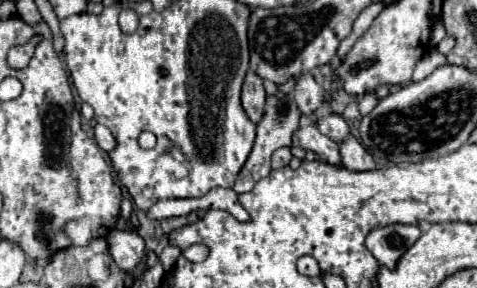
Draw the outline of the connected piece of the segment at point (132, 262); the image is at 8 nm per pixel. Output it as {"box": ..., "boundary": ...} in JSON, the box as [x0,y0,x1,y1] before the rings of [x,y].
{"box":[107,228,145,272],"boundary":[[[115,228],[109,232],[107,242],[109,242],[109,254],[113,256],[115,264],[125,272],[133,272],[135,266],[145,256],[145,242],[135,232]]]}

